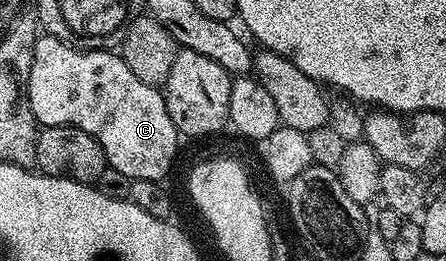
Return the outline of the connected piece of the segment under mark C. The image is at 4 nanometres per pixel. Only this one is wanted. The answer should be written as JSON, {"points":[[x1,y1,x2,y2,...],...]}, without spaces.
{"points":[[46,33,40,34,37,45,33,49,33,69,29,69,26,99,32,107,32,113,35,114,35,120,39,125,43,127,76,127,85,133,89,133,89,137,93,137,101,145,101,149,107,158,107,166,117,169,117,173,125,173,125,177,129,177,131,180,154,179,163,181,167,179,171,154,175,152,175,148,181,145,180,133,173,125,173,117,169,117,162,90,158,87,145,85,145,81,141,81,141,77,137,77,137,73,133,73,133,69,129,69,129,65,125,65,122,54,115,52,114,55,111,49,76,49,70,43,61,41,57,37]]}

